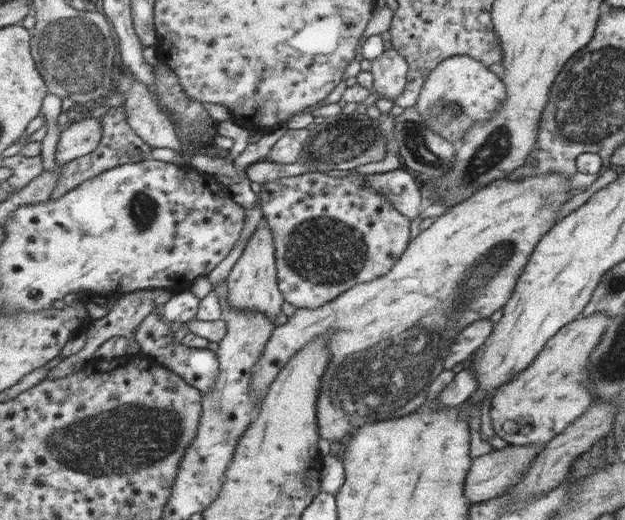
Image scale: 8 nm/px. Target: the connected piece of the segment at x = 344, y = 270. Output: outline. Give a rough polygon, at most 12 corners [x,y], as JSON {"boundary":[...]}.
{"boundary":[[363,175],[262,185],[282,297],[385,275],[408,219]]}

